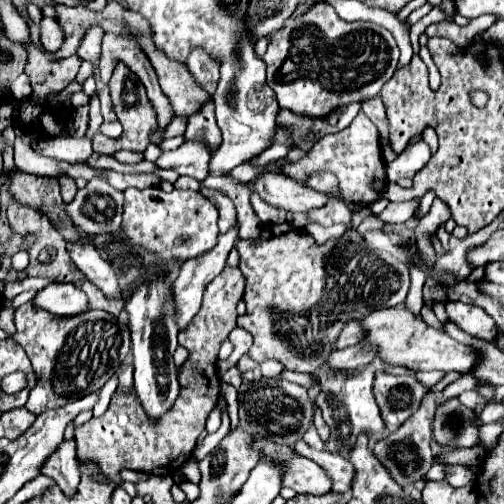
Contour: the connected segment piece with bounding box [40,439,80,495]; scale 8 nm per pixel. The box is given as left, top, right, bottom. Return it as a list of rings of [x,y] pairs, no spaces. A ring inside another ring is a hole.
[[[64,439],[60,443],[60,447],[46,459],[40,473],[46,477],[52,477],[66,495],[74,495],[76,487],[80,483],[80,471],[78,471],[78,461],[76,461],[76,443]]]

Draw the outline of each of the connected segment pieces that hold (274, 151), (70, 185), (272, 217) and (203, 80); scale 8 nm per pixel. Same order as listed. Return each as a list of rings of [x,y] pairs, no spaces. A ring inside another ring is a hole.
[[[274,143],[268,148],[260,157],[254,158],[250,163],[252,165],[260,166],[266,165],[272,160],[284,158],[289,152],[289,145],[285,143]]]
[[[60,177],[60,189],[62,189],[62,199],[64,199],[64,203],[70,203],[72,199],[74,199],[74,195],[76,195],[76,185],[74,185],[74,179],[70,179],[70,177]]]
[[[253,192],[250,202],[262,223],[284,223],[286,221],[286,211],[270,206],[258,194]]]
[[[196,47],[194,55],[188,55],[186,65],[188,65],[190,73],[196,77],[196,81],[204,87],[204,91],[208,91],[212,95],[212,91],[216,91],[216,83],[220,79],[220,63],[212,55],[208,55]]]

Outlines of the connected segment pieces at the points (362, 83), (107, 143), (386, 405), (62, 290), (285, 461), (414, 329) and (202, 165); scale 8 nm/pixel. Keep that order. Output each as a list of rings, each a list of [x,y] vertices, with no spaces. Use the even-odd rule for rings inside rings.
[[[318,1],[304,15],[288,19],[284,29],[270,37],[264,63],[268,85],[274,89],[280,107],[306,117],[328,117],[336,107],[376,97],[398,69],[398,55],[398,45],[386,45],[374,23],[358,21],[348,41],[348,23],[336,15],[332,5]],[[368,43],[372,55],[382,61],[364,61]]]
[[[118,61],[112,71],[112,77],[108,81],[110,87],[110,97],[112,97],[112,105],[114,105],[114,113],[118,117],[118,121],[122,123],[124,131],[118,139],[92,139],[94,151],[98,153],[116,153],[120,149],[128,149],[128,151],[144,151],[150,143],[150,131],[156,127],[156,113],[152,107],[148,105],[140,105],[140,103],[150,103],[144,91],[144,85],[140,83],[140,79],[129,70],[129,68],[122,62]]]
[[[384,371],[376,373],[374,397],[388,431],[396,431],[420,407],[426,391],[428,389],[410,375],[394,377]]]
[[[52,283],[46,289],[42,289],[34,303],[54,315],[78,315],[88,311],[88,297],[82,289],[78,289],[72,283]]]
[[[256,439],[254,447],[266,457],[280,461],[284,469],[284,487],[308,495],[326,495],[332,491],[332,479],[326,475],[326,471],[322,471],[322,467],[314,461],[298,455],[294,449],[272,443],[270,439]]]
[[[404,304],[392,307],[392,309],[380,309],[370,313],[362,319],[362,323],[368,327],[366,341],[372,341],[380,347],[378,359],[388,361],[394,365],[408,367],[412,371],[456,371],[456,373],[470,373],[478,365],[478,351],[472,345],[464,345],[454,341],[446,331],[434,329],[424,323],[420,315],[414,315],[408,311]]]
[[[186,141],[174,151],[164,151],[154,165],[158,169],[174,169],[180,175],[190,175],[198,181],[204,181],[210,173],[210,159],[212,159],[212,149],[208,143],[196,143],[196,141]]]

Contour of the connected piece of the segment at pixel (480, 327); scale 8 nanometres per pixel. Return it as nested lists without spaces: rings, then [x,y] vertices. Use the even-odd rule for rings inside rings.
[[[462,301],[446,303],[446,313],[462,331],[466,331],[476,339],[492,341],[498,337],[498,329],[496,323],[492,323],[492,317],[476,305],[462,303]]]

